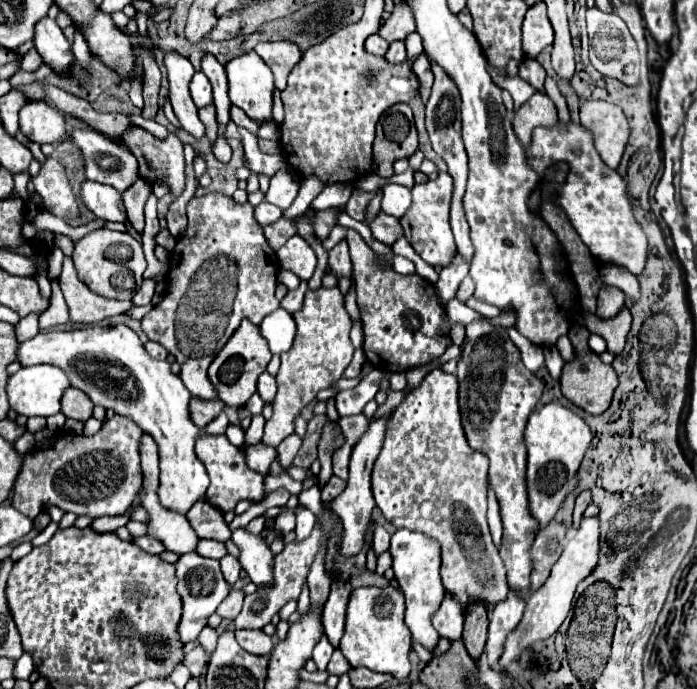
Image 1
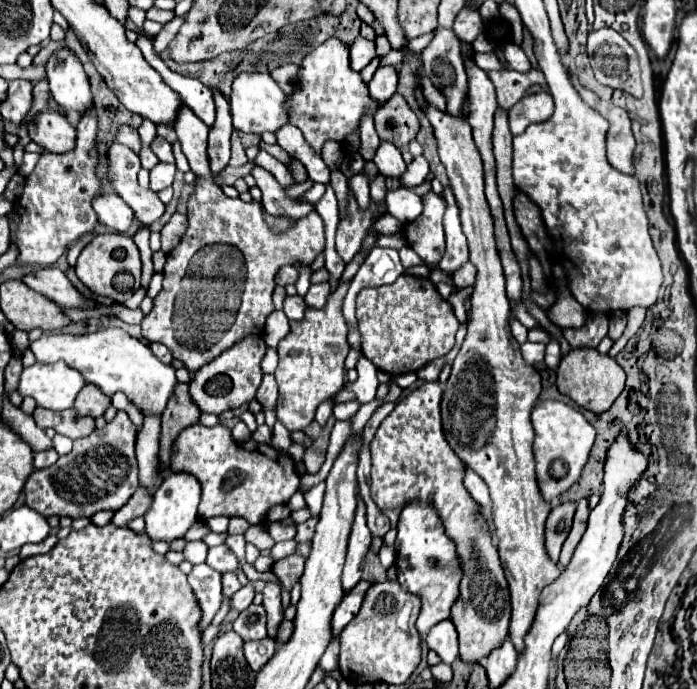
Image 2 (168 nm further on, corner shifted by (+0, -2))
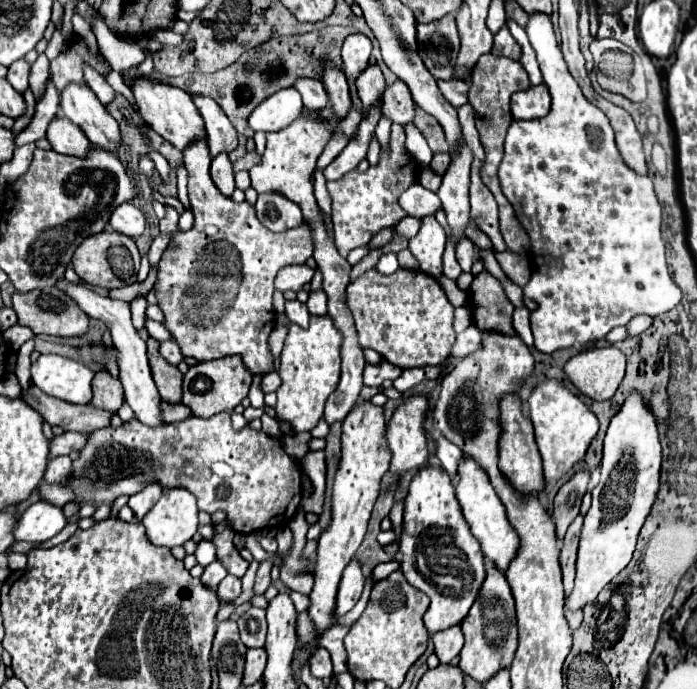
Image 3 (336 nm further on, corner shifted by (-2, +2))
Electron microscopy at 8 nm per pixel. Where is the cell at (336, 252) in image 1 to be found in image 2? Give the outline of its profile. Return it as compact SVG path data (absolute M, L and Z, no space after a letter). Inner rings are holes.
M350 196L350 208L348 208L348 218L342 218L338 224L338 232L336 232L336 252L340 254L340 258L344 260L344 264L348 264L360 250L360 244L366 236L366 232L372 226L372 218L378 212L384 212L386 208L378 208L374 202L370 204L370 208L366 212L360 212L354 198Z

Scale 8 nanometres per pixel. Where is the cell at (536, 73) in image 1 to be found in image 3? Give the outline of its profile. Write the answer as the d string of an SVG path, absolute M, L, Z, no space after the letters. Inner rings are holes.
M504 24L496 36L494 36L494 46L492 46L492 54L494 56L504 56L504 58L512 58L512 60L520 60L520 54L522 54L522 48L520 44L512 38L510 30L508 30L508 24Z

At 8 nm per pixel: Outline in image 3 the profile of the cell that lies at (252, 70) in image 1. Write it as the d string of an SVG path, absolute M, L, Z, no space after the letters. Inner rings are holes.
M284 88L258 104L248 118L248 124L254 132L276 132L292 124L302 114L302 110L304 106L298 90Z

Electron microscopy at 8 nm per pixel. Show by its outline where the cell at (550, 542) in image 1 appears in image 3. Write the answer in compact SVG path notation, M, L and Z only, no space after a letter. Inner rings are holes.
M586 470L576 472L556 494L554 498L554 524L556 524L556 538L562 544L564 532L570 526L570 522L578 516L580 504L582 504L582 496L586 494L588 488L588 480L590 474Z

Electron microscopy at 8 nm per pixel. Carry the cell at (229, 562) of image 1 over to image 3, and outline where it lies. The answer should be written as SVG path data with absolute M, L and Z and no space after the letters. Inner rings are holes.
M228 574L216 588L216 594L222 602L234 602L240 596L240 592L242 592L242 582L232 574Z

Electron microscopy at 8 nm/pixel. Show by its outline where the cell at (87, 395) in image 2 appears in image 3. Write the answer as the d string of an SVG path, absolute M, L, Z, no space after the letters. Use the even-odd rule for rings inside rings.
M104 370L96 372L96 376L92 380L92 390L94 390L92 404L102 410L118 412L118 408L124 404L124 390L122 390L120 380L112 378Z

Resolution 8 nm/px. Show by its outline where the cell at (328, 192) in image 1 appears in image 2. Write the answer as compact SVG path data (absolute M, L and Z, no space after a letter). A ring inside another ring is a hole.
M254 166L252 176L256 178L256 186L262 190L262 206L268 214L288 216L288 218L298 220L298 218L304 218L304 214L310 214L314 210L312 204L290 200L280 188L278 180L274 180L274 176L262 166Z

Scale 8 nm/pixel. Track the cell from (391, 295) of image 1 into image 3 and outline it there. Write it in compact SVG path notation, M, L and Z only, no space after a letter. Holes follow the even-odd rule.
M376 268L366 270L366 274L352 280L346 288L348 308L354 314L360 346L376 350L382 358L392 362L394 366L406 368L422 368L422 366L438 366L452 350L456 340L456 332L452 328L454 322L454 306L448 302L444 290L440 288L436 278L430 278L422 270L396 270L390 276L382 276Z

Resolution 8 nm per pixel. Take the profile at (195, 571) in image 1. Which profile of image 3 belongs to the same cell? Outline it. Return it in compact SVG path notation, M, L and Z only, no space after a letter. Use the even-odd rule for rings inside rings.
M212 562L210 566L206 566L206 570L204 570L204 574L202 574L202 584L204 586L208 586L210 590L216 590L216 586L220 584L220 580L224 580L226 578L226 568L224 568L224 564L222 562Z

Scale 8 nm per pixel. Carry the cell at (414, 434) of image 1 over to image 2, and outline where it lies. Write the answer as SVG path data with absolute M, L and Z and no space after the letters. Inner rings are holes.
M438 380L422 382L382 420L370 444L370 494L380 510L404 508L414 500L436 508L448 538L456 544L462 570L460 598L454 602L450 618L458 630L460 658L474 664L486 658L492 648L502 644L510 624L510 592L494 546L492 528L464 486L466 464L460 462L458 454L444 438L440 398L442 388Z

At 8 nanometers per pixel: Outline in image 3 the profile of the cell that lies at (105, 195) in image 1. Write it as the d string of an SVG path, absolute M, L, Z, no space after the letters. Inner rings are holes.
M122 204L112 212L110 226L116 232L122 232L122 234L126 234L130 238L138 238L146 228L144 212L140 208L136 208L134 204Z

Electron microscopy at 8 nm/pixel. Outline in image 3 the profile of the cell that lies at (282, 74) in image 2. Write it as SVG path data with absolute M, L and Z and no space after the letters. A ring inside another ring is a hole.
M298 78L294 88L300 92L302 102L304 102L306 108L310 108L310 110L326 110L328 98L326 98L326 90L324 90L322 82L310 80L310 78Z

